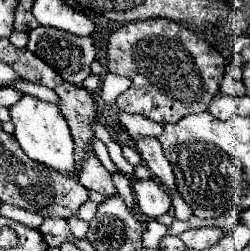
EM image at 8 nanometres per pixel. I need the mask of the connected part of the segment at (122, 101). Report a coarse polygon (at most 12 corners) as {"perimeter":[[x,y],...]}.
{"perimeter":[[130,22],[106,70],[120,110],[166,124],[208,110],[226,62],[188,26]]}

